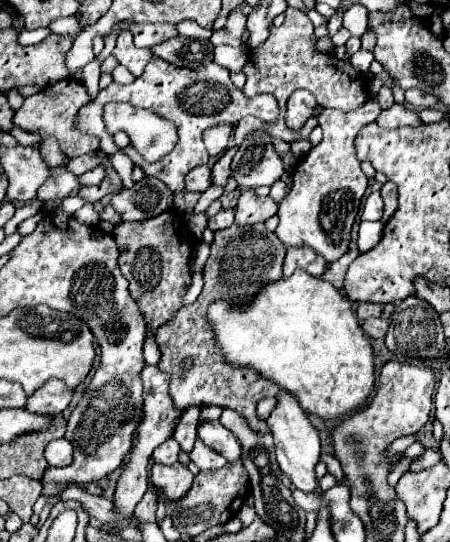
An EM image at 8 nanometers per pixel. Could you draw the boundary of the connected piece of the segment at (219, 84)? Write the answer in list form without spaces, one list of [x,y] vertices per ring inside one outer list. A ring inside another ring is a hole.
[[[153,57],[149,61],[149,65],[145,67],[143,75],[137,77],[131,85],[119,85],[119,83],[111,83],[107,89],[101,89],[97,99],[83,106],[77,115],[76,125],[78,129],[84,133],[93,135],[99,139],[99,149],[105,151],[107,155],[115,153],[115,143],[113,137],[105,131],[105,123],[103,123],[103,103],[131,103],[131,105],[139,105],[143,109],[153,111],[155,115],[171,121],[177,127],[177,143],[173,147],[171,153],[167,153],[163,159],[149,163],[145,161],[135,147],[127,145],[125,153],[131,157],[131,161],[135,165],[139,165],[147,175],[161,179],[173,193],[179,193],[185,189],[185,175],[199,165],[205,165],[209,161],[209,153],[203,145],[203,131],[217,125],[217,123],[237,123],[241,117],[245,115],[253,115],[261,119],[265,123],[273,123],[279,116],[280,109],[277,101],[271,95],[259,95],[253,99],[247,99],[243,95],[243,91],[239,91],[231,79],[229,79],[229,71],[219,67],[217,63],[207,63],[201,65],[199,69],[183,69],[183,67],[175,67],[159,57]],[[205,113],[215,113],[215,115],[205,115]]]

